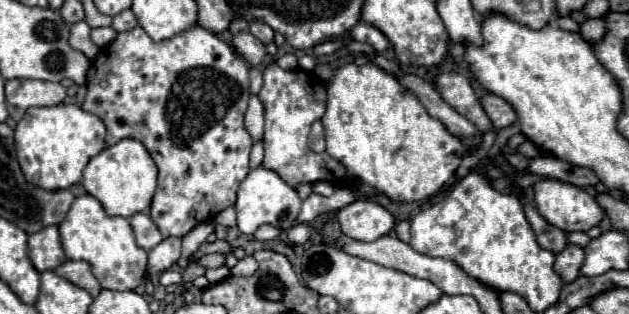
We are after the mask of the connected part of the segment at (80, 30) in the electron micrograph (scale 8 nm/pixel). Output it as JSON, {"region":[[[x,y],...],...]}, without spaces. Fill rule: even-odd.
{"region":[[[80,20],[78,24],[74,24],[72,28],[70,28],[70,46],[72,48],[76,48],[76,50],[80,50],[82,54],[86,54],[86,58],[92,62],[96,56],[98,56],[98,52],[100,52],[100,48],[96,46],[96,44],[92,44],[92,40],[90,40],[90,26],[84,22],[84,20]]]}

